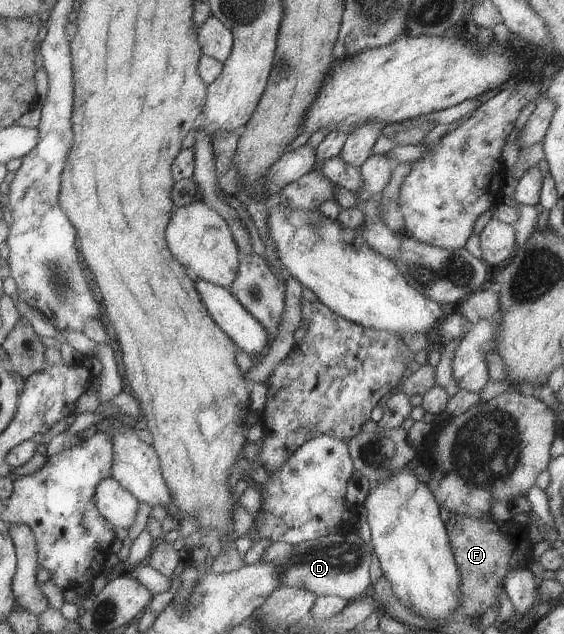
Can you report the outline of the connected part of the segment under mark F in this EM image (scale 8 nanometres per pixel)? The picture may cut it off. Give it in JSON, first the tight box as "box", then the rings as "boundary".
{"box":[446,515,536,618],"boundary":[[[451,515],[446,523],[449,546],[454,550],[457,570],[460,572],[458,618],[479,618],[494,607],[498,608],[497,594],[503,590],[503,581],[509,571],[528,568],[536,555],[536,547],[529,542],[527,526],[512,521]]]}

